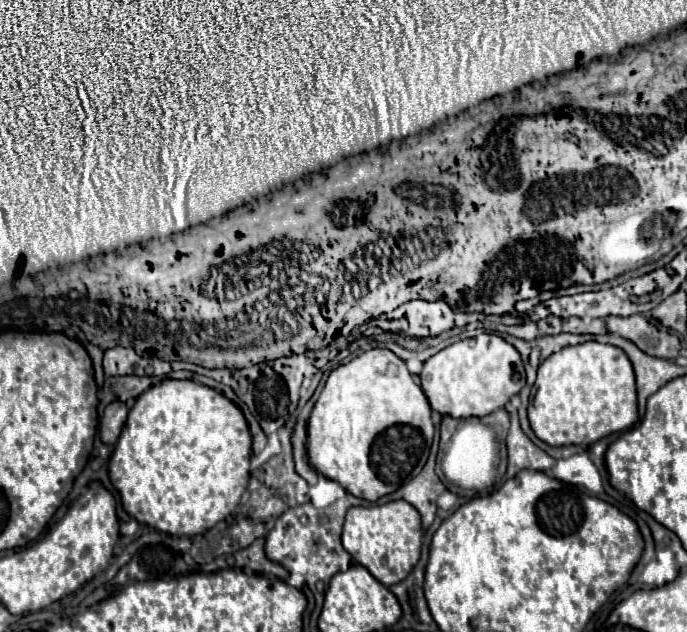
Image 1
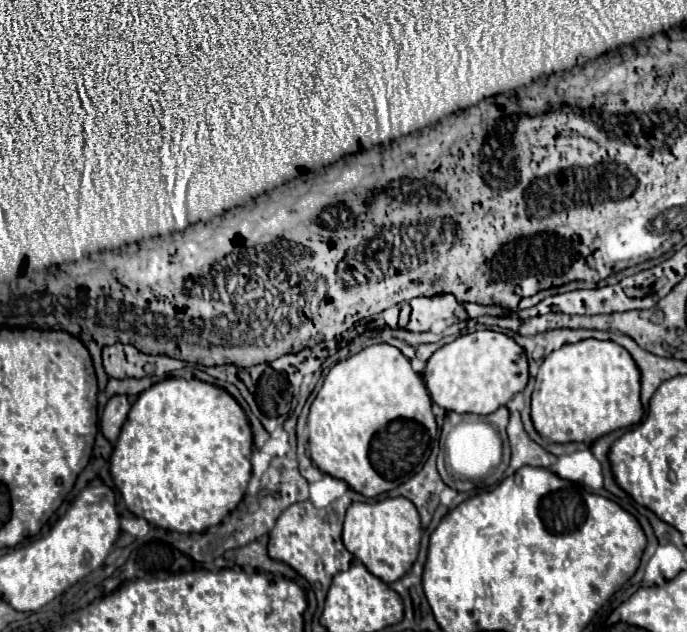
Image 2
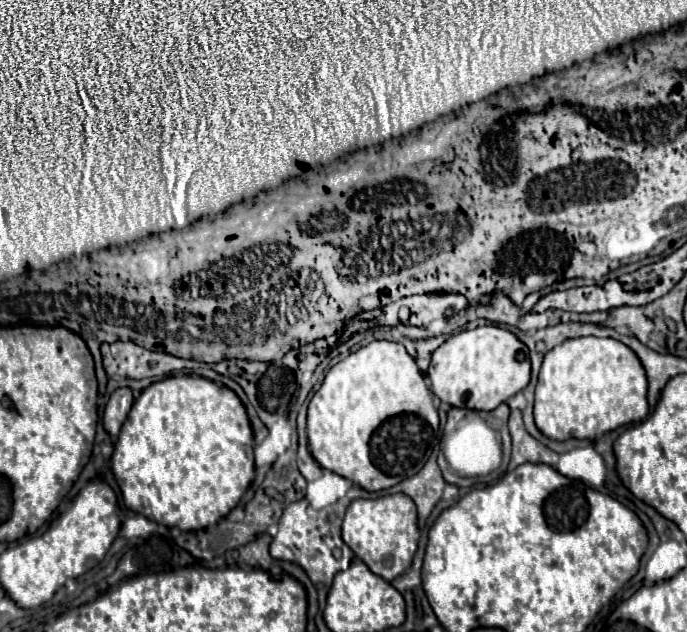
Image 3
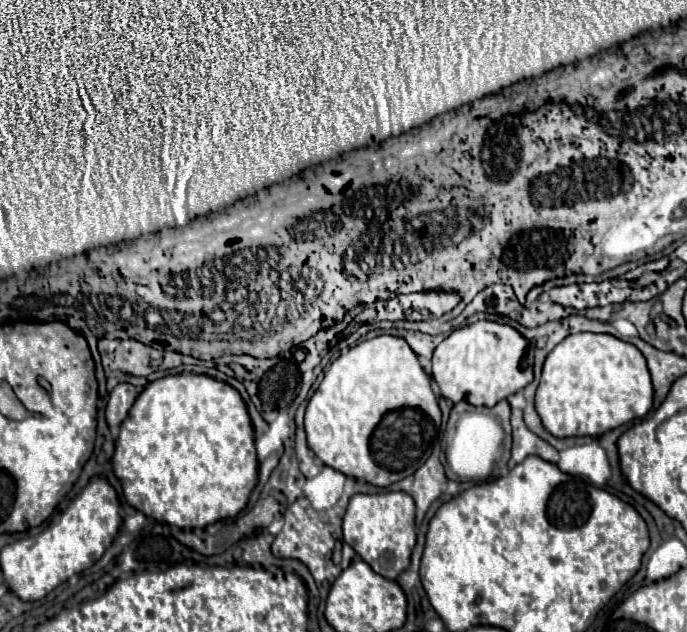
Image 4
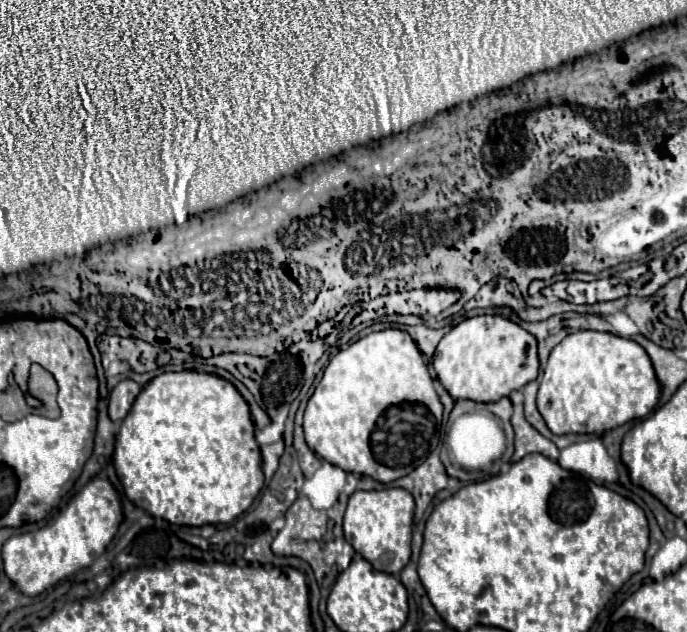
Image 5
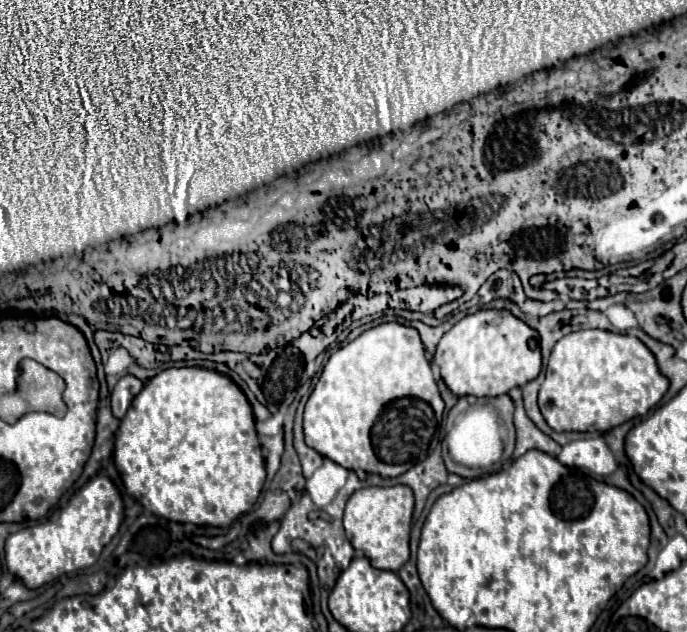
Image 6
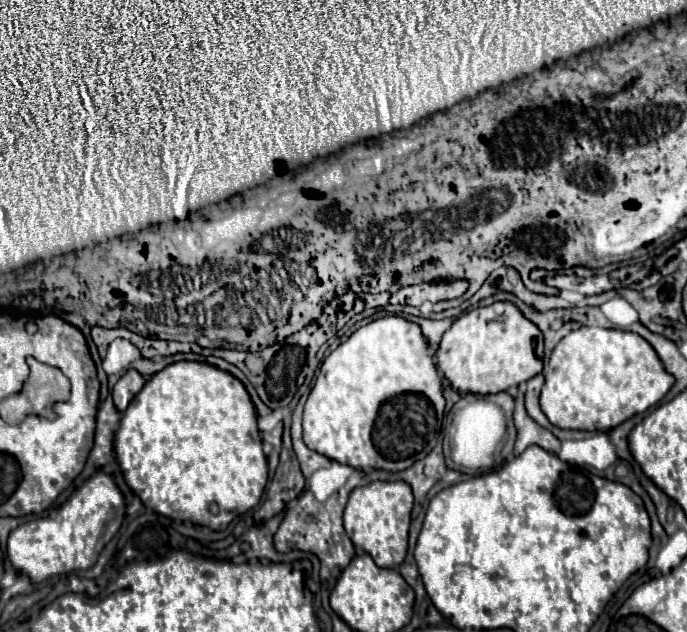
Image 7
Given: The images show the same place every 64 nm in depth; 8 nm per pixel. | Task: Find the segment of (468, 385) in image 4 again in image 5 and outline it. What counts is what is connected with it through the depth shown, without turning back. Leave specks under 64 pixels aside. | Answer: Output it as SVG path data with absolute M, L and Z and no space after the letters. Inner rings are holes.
M476 316L456 324L440 340L432 366L454 400L492 404L538 376L536 338L502 316Z

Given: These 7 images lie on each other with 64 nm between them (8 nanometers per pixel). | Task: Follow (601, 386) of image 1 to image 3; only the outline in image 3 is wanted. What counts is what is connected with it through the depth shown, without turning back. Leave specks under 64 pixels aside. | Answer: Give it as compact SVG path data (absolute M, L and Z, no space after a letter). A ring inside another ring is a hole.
M572 338L552 348L542 362L538 384L536 384L536 400L534 400L534 420L538 430L552 440L594 440L596 434L610 432L622 424L640 422L648 414L646 400L646 372L638 360L638 356L614 338Z

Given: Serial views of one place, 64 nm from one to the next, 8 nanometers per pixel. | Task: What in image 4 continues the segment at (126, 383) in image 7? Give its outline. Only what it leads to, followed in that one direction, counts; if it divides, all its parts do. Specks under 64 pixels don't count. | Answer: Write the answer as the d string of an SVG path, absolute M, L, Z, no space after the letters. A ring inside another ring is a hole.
M118 384L108 398L108 406L106 406L106 422L112 430L116 430L122 420L128 416L134 400L136 400L138 392L132 384Z

